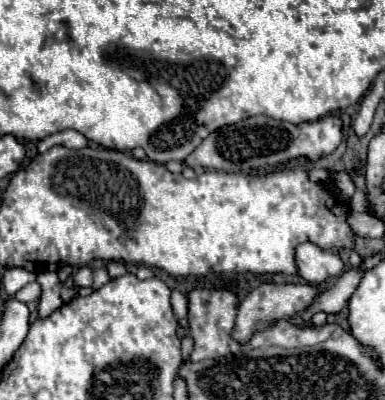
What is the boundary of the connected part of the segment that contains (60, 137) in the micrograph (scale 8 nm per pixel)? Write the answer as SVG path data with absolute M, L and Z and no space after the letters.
M60 130L60 132L50 134L50 136L40 140L38 142L38 152L46 152L46 150L50 150L56 144L62 144L66 148L76 148L78 150L78 148L88 146L88 140L80 132L76 132L76 130Z

